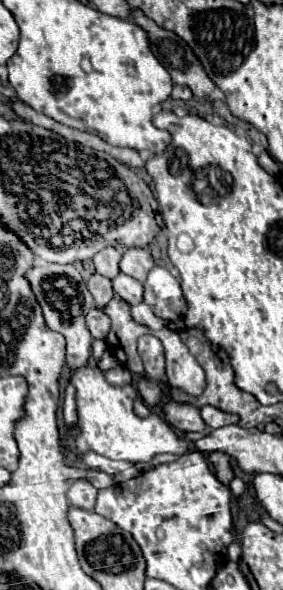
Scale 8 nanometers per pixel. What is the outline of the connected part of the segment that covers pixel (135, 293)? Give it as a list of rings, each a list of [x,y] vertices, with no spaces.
[[[118,273],[114,279],[112,279],[112,287],[114,291],[128,303],[128,305],[138,305],[142,303],[142,283],[136,281],[134,277],[130,275],[124,275],[124,273]]]

